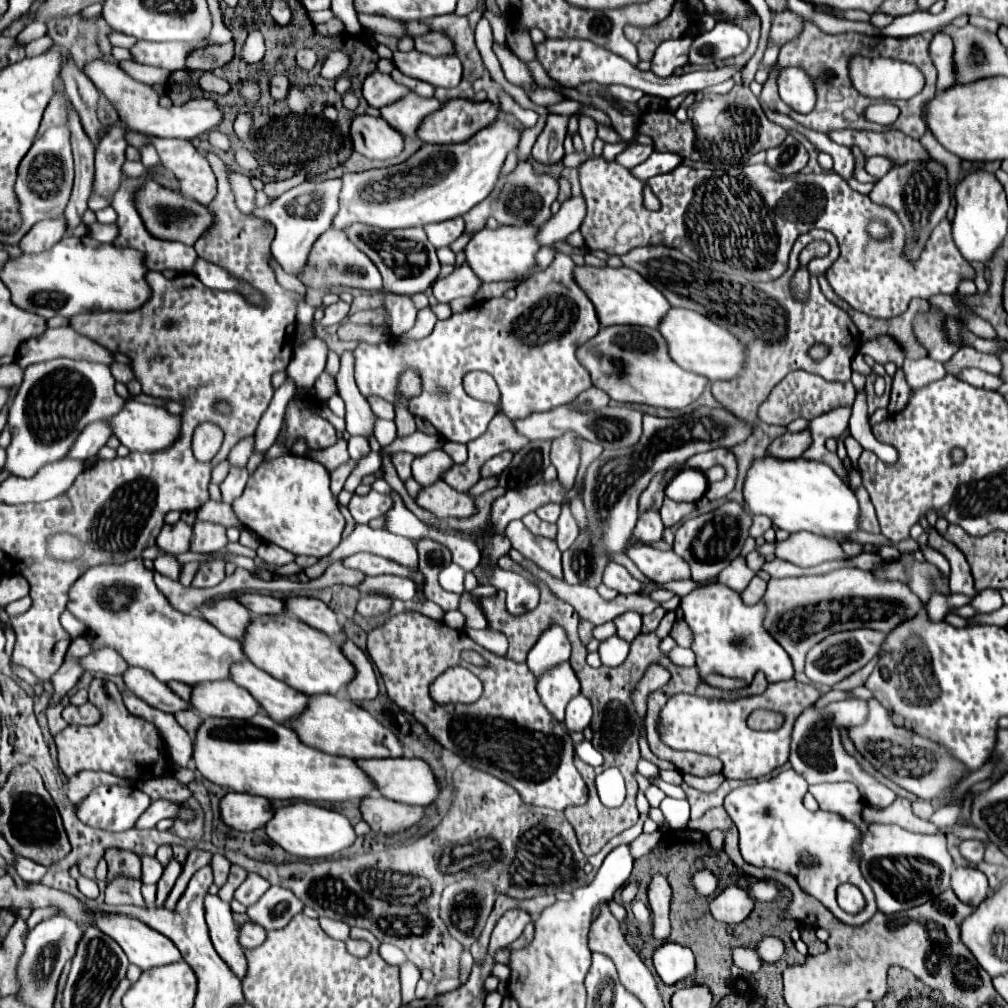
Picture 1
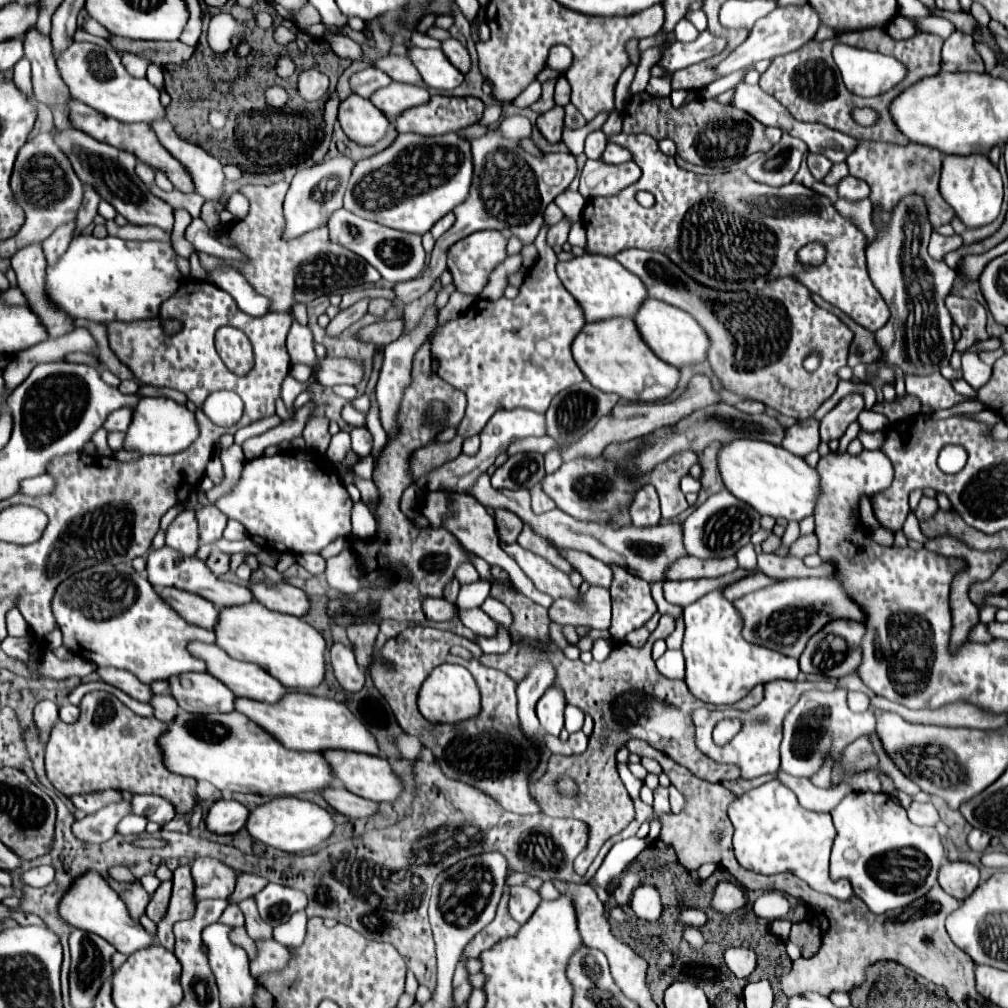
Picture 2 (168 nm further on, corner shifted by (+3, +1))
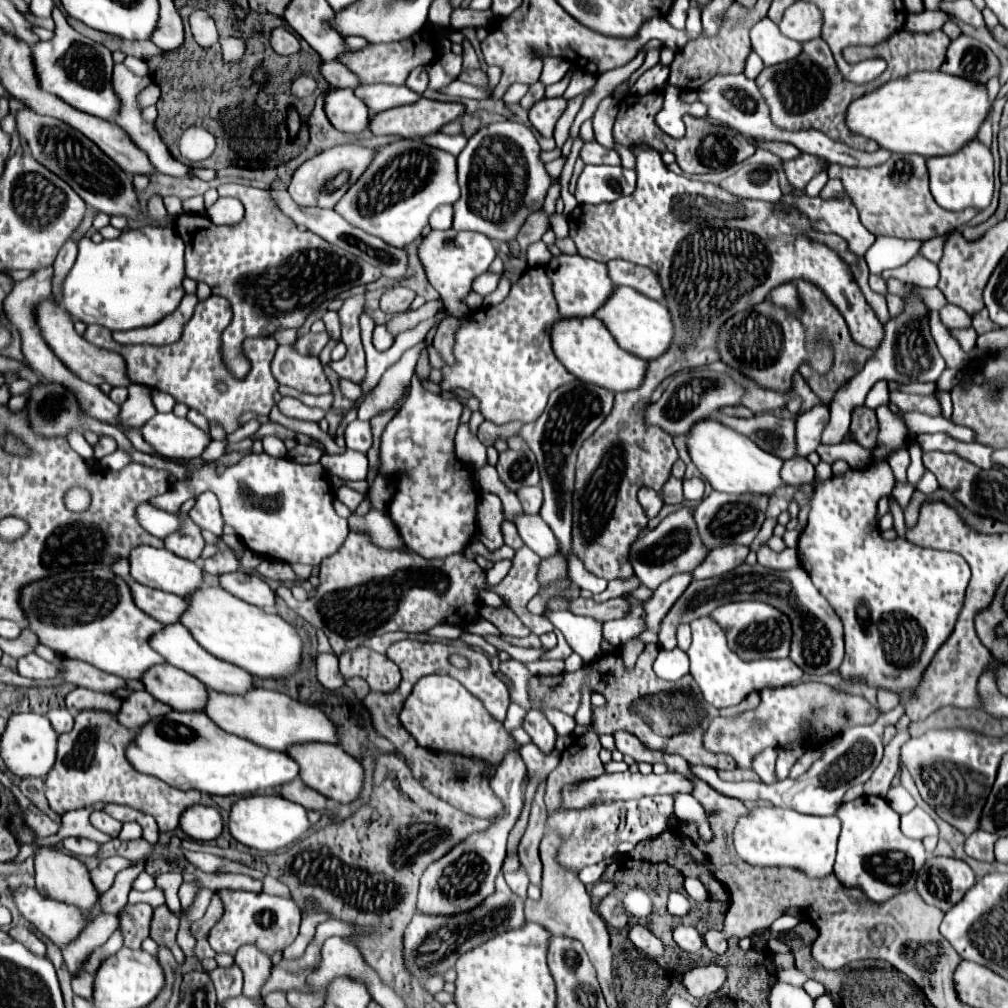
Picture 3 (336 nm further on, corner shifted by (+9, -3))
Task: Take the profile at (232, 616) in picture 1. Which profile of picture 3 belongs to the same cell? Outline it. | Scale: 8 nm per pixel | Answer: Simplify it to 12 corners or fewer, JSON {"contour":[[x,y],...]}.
{"contour":[[131,583],[137,607],[165,625],[189,607],[173,593]]}

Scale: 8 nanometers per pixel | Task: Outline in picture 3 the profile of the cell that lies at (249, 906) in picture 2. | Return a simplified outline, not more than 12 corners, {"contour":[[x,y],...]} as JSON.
{"contour":[[241,947],[235,963],[245,975],[243,995],[261,997],[259,989],[273,967],[271,957]]}

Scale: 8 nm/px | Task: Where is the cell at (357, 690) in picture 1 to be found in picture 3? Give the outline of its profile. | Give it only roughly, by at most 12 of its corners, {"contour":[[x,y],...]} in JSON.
{"contour":[[335,653],[317,655],[317,679],[341,689],[345,677]]}

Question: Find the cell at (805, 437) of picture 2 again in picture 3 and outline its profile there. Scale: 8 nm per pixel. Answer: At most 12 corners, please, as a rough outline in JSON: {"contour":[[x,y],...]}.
{"contour":[[815,405],[797,417],[797,457],[821,443],[829,407]]}

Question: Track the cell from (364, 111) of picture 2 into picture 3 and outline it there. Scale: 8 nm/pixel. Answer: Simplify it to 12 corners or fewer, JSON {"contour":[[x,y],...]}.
{"contour":[[333,89],[325,97],[331,125],[359,135],[369,129],[365,103],[353,89]]}

